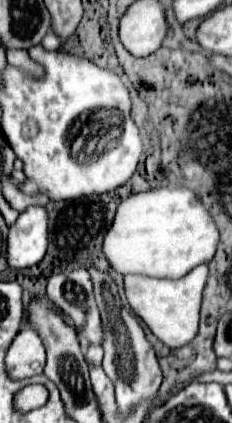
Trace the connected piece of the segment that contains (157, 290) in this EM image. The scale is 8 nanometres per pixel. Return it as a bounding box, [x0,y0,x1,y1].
[124,264,210,350]

